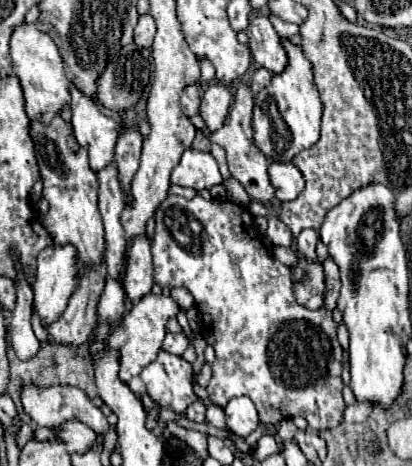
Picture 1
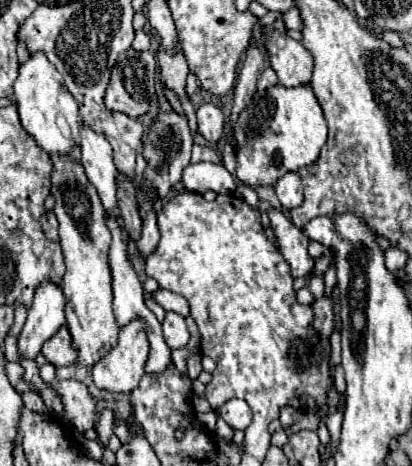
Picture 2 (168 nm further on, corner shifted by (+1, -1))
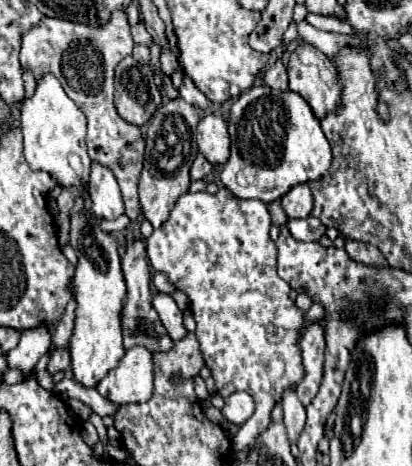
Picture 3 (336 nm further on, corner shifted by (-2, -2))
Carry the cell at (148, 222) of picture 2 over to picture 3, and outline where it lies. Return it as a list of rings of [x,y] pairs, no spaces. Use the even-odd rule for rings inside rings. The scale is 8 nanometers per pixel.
[[[174,99],[160,109],[156,109],[150,119],[150,127],[146,131],[146,159],[140,177],[140,203],[144,217],[158,229],[168,213],[174,209],[180,195],[184,195],[190,187],[190,167],[198,155],[196,147],[196,125],[200,121],[200,113],[196,107],[188,105],[184,99]]]

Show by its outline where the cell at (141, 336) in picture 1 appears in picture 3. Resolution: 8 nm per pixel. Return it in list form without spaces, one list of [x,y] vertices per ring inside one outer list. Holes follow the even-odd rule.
[[[132,347],[118,367],[98,383],[98,391],[118,407],[148,401],[154,391],[152,355],[144,347]]]

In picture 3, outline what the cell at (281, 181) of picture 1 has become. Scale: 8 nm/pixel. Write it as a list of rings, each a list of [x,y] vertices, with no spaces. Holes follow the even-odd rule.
[[[296,185],[282,197],[282,207],[288,217],[308,217],[314,207],[314,199],[308,185]]]

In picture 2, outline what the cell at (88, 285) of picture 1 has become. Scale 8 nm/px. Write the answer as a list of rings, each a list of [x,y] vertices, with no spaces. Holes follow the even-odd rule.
[[[61,326],[55,336],[49,338],[41,352],[53,366],[69,366],[77,360],[77,348],[73,348],[73,338],[67,326]]]

